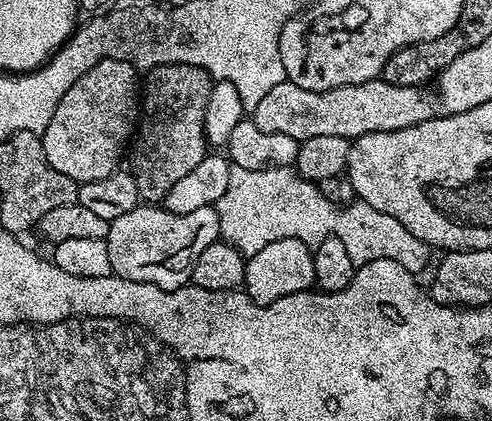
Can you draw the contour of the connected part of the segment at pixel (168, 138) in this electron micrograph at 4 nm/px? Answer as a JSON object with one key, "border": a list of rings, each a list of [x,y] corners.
{"border":[[[161,65],[145,74],[140,85],[141,116],[128,149],[128,171],[136,179],[136,191],[143,202],[165,202],[172,186],[208,156],[204,110],[211,84],[208,71],[191,65]]]}

